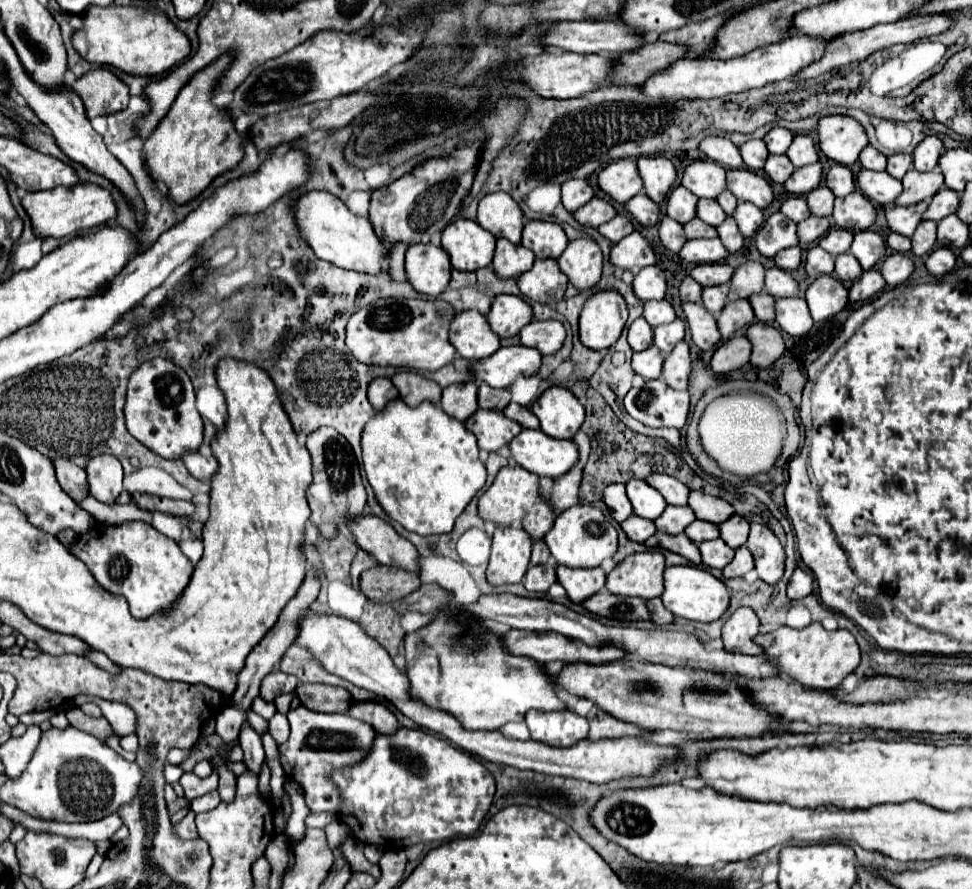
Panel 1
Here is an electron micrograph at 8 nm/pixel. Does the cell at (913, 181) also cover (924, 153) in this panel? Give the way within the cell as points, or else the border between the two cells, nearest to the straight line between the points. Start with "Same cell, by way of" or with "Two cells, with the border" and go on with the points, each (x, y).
Two cells, with the border (912, 168), (915, 168), (917, 171), (920, 172), (927, 172), (938, 169)

